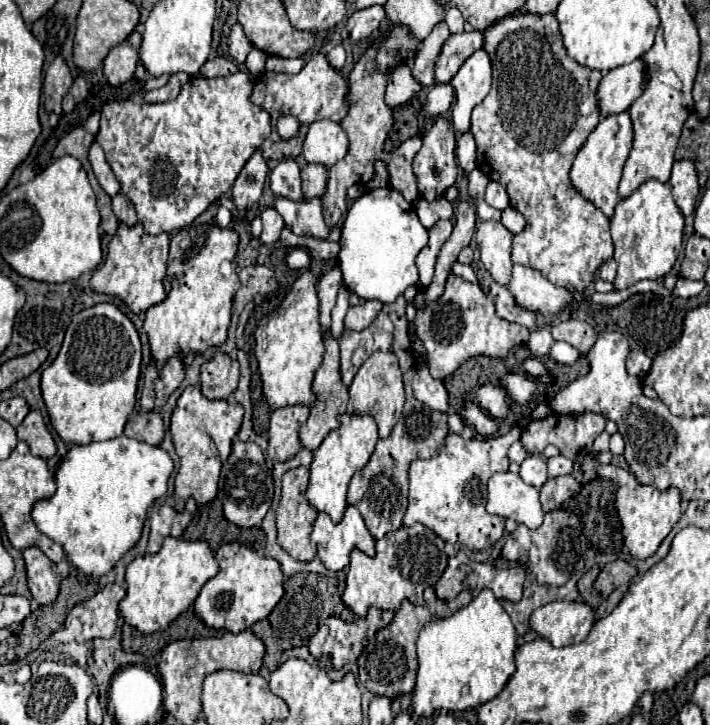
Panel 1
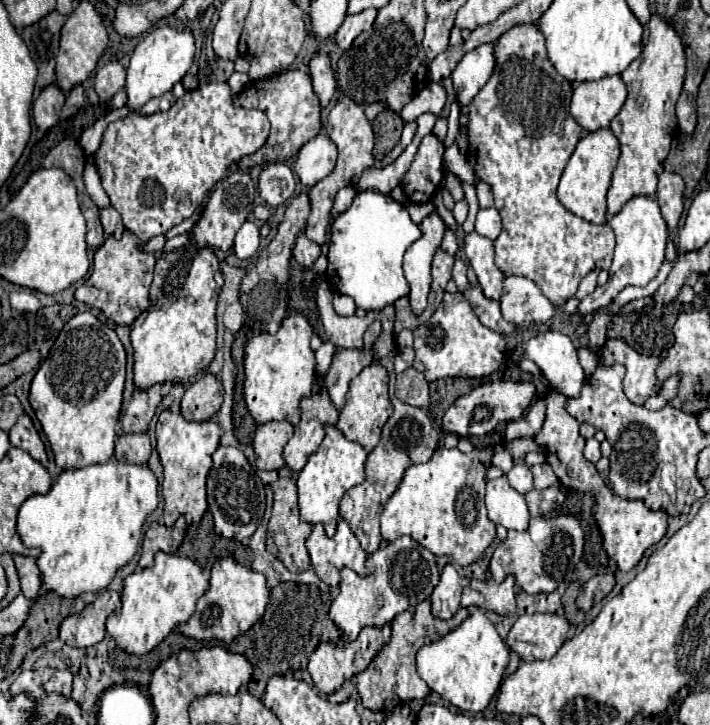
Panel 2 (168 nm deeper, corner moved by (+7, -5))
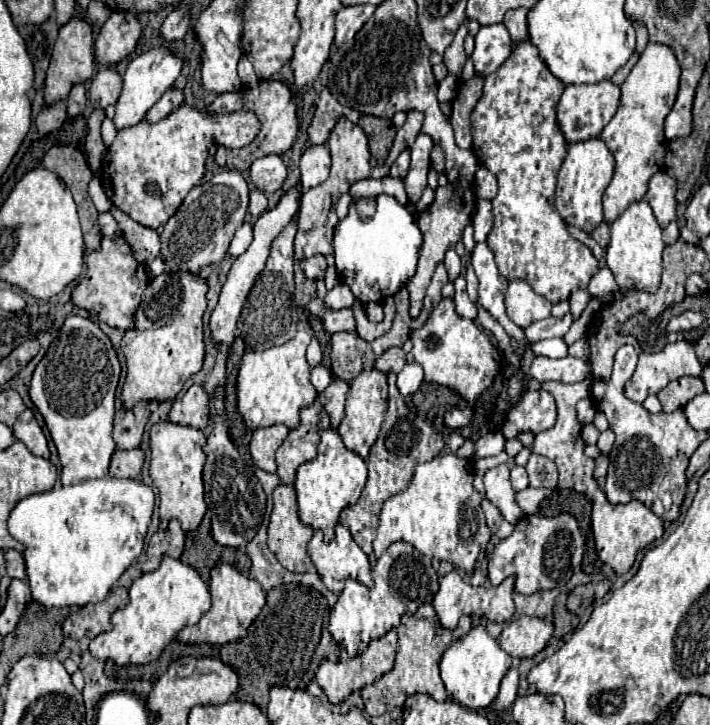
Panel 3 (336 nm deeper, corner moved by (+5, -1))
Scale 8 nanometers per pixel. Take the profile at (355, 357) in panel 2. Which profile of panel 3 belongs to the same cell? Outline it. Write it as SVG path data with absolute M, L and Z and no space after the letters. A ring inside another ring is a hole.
M334 379L330 383L330 387L318 395L318 401L322 403L322 407L326 409L326 413L330 415L332 429L336 429L340 425L342 417L344 417L346 393L348 393L348 385L344 381L340 381L340 379Z

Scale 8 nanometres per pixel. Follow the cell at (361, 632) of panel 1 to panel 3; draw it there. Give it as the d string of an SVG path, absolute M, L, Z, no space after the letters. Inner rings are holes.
M388 631L382 639L372 640L369 643L366 651L358 657L352 657L352 659L346 659L346 661L338 661L338 663L330 663L328 659L324 659L316 671L316 681L318 685L322 687L324 695L328 697L330 703L338 705L338 703L344 703L346 697L354 691L360 691L362 687L366 685L372 685L378 677L382 677L384 673L388 673L392 667L394 667L394 657L396 657L396 631Z

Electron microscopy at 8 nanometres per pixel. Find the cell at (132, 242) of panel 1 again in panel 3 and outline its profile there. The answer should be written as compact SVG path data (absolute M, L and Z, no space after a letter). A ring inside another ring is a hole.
M102 237L100 249L92 251L86 259L86 275L72 291L72 303L76 307L86 309L98 321L128 331L132 329L132 317L142 301L142 293L146 285L148 285L146 267L134 259L134 253L126 243L126 239Z

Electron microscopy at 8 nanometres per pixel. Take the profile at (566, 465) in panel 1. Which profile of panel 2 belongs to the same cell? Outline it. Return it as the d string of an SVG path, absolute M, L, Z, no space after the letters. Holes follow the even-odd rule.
M548 463L544 465L532 465L532 475L534 475L534 487L536 489L546 489L550 485L554 485L558 481L556 473L552 471L552 467Z

